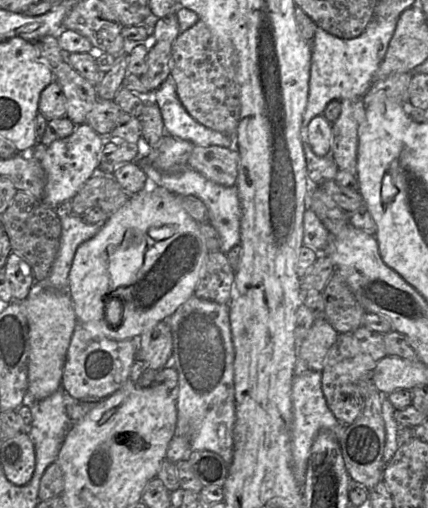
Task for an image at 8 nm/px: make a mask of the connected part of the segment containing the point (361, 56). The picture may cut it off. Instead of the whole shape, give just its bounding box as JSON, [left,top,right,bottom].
[301,17,396,143]

